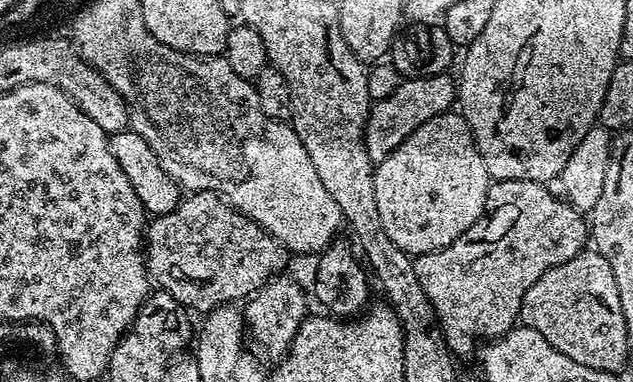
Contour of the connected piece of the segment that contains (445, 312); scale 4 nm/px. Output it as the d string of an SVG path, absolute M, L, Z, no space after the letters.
M531 180L494 181L487 192L487 212L475 220L459 240L442 250L413 258L415 276L419 278L427 300L431 300L441 334L454 355L471 353L480 338L492 340L512 330L518 325L521 301L523 296L527 296L527 288L531 288L531 284L535 284L535 280L552 266L567 264L567 260L586 249L589 238L586 215L564 197L553 195L549 189L546 183Z

